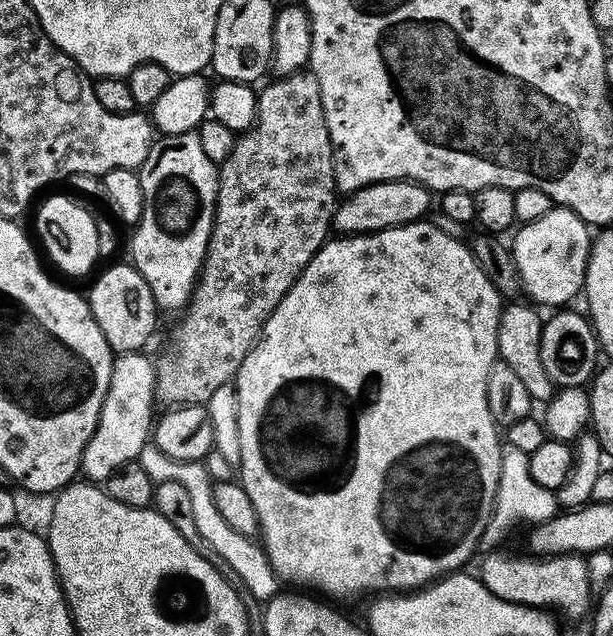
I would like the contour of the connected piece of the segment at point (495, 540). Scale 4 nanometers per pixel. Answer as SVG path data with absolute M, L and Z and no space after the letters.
M504 443L501 450L501 474L497 482L497 494L495 495L495 508L491 512L489 522L483 531L482 547L487 550L495 550L507 535L511 528L518 524L534 526L543 524L549 518L553 518L560 511L555 500L555 492L545 486L539 486L533 482L533 474L529 470L530 455L525 450L517 450L517 446Z

